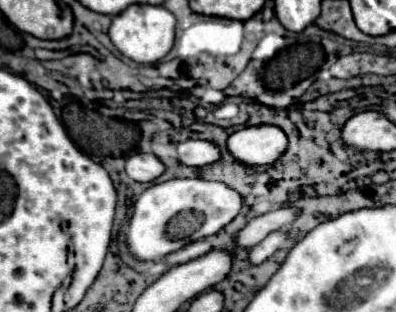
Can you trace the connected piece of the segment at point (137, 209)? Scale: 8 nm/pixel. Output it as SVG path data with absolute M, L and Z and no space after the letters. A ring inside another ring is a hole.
M175 178L175 180L155 184L147 188L133 204L133 214L129 218L127 234L125 234L125 244L129 248L129 254L141 262L159 260L171 252L181 250L189 242L201 240L205 236L213 236L219 230L223 230L239 214L241 202L243 200L239 192L225 186L223 182L209 182L201 178L181 178L181 180ZM179 212L187 212L187 216L193 218L191 220L193 230L189 236L185 234L185 238L175 240L175 238L169 238L165 230L167 230L167 222Z

